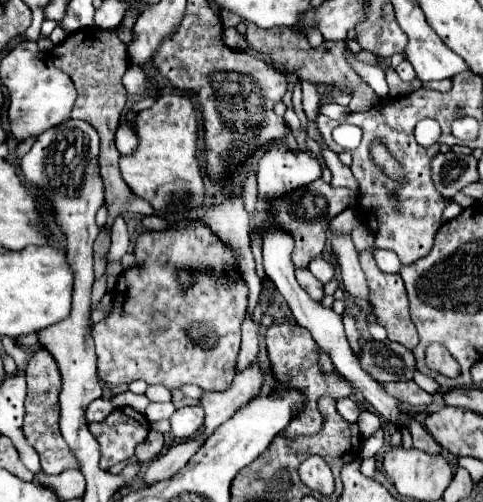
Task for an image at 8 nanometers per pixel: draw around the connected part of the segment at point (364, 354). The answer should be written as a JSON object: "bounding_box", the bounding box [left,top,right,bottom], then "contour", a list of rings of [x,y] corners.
{"bounding_box":[357,340,415,382],"contour":[[[365,340],[357,352],[357,360],[377,382],[411,380],[415,370],[413,352],[391,340]]]}

